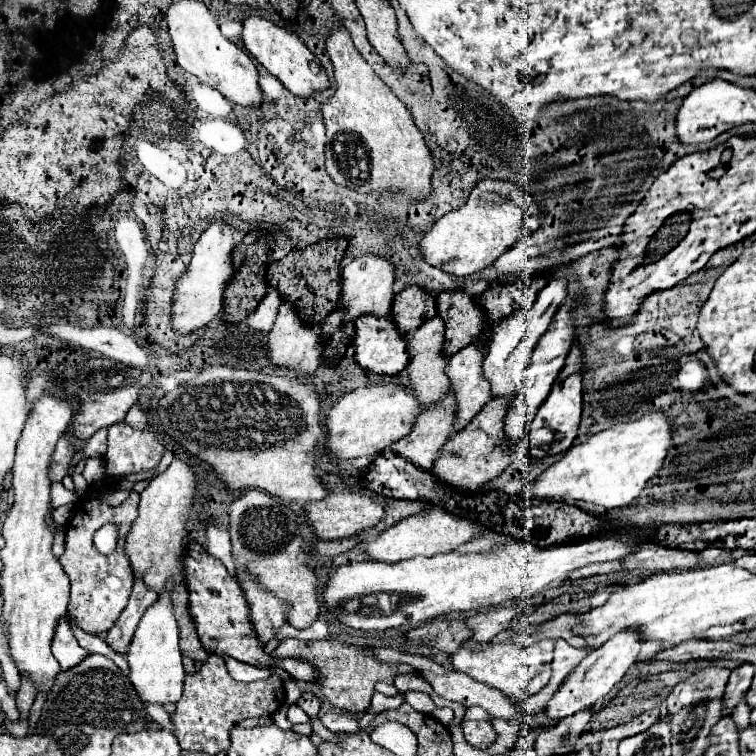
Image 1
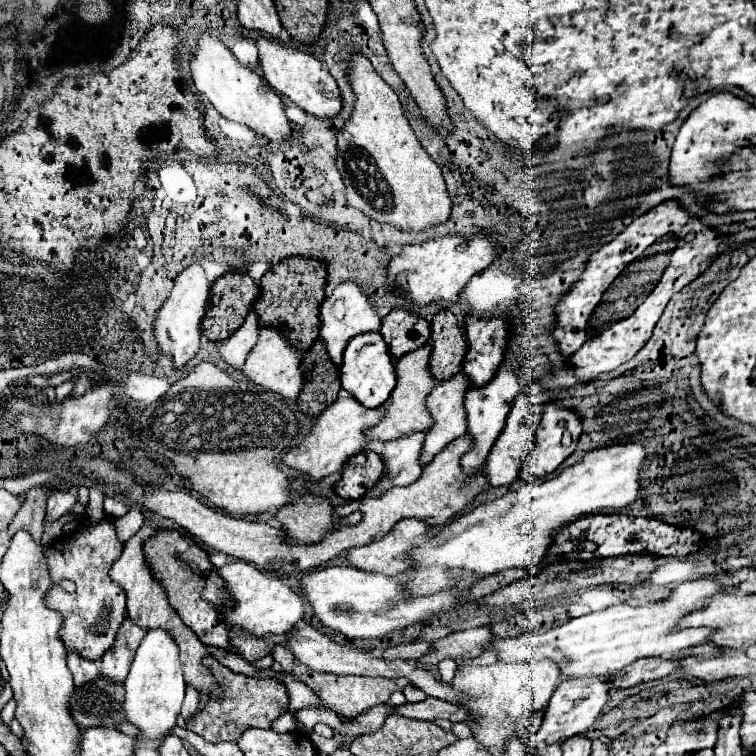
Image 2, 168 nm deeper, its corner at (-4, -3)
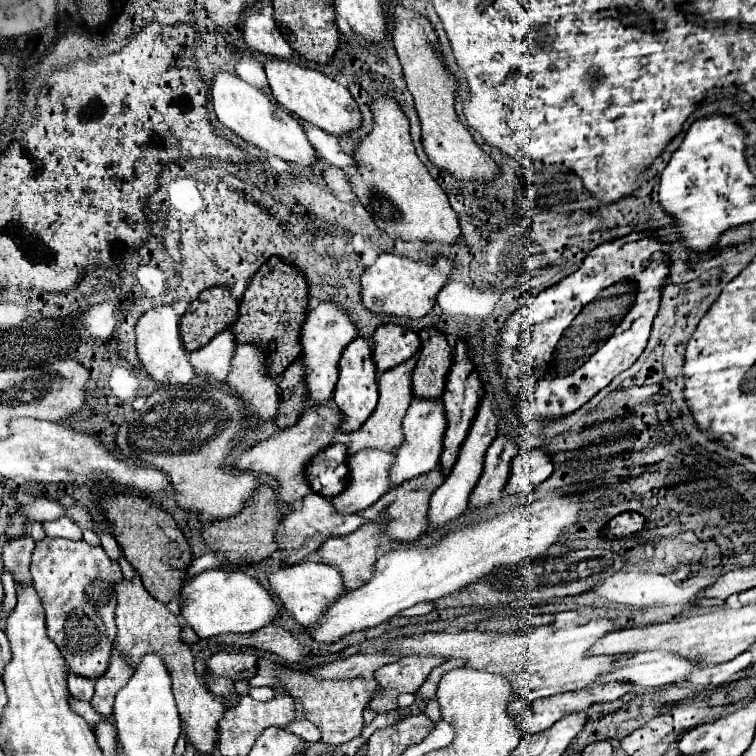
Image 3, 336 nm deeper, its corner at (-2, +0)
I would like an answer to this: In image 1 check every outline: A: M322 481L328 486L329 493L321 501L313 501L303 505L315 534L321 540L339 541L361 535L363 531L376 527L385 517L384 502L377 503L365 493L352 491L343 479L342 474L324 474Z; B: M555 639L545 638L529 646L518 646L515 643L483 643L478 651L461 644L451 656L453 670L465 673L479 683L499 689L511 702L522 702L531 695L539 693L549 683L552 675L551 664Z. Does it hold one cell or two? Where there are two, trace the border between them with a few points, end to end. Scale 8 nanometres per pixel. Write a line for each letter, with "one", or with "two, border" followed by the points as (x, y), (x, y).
A: one
B: one

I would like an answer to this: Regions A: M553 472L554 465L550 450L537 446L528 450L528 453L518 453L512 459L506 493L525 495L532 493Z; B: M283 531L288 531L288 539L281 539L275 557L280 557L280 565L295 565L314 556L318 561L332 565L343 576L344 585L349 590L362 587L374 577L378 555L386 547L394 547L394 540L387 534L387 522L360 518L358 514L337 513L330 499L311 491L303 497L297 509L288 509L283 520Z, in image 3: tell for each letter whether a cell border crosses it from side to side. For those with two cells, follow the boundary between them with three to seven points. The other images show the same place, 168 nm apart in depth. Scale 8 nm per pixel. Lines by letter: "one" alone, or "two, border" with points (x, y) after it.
A: one
B: two, border (367, 522), (364, 522), (352, 532), (335, 537), (330, 536), (316, 551), (316, 555)

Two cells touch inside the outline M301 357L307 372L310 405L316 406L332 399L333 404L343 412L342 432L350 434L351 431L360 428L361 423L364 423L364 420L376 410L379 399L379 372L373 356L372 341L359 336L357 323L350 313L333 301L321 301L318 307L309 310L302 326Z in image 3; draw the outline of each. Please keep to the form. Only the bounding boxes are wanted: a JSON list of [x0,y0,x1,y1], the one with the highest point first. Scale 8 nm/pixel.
[[301,301,359,406],[332,337,379,434]]

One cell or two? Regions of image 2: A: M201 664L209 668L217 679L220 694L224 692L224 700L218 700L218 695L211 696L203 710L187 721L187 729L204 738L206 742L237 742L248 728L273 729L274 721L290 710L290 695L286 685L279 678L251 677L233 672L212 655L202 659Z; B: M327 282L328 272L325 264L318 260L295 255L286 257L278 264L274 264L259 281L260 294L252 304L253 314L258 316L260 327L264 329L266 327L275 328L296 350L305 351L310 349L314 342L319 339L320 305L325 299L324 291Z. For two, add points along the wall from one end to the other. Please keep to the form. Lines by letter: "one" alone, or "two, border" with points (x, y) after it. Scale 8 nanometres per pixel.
A: one
B: one

